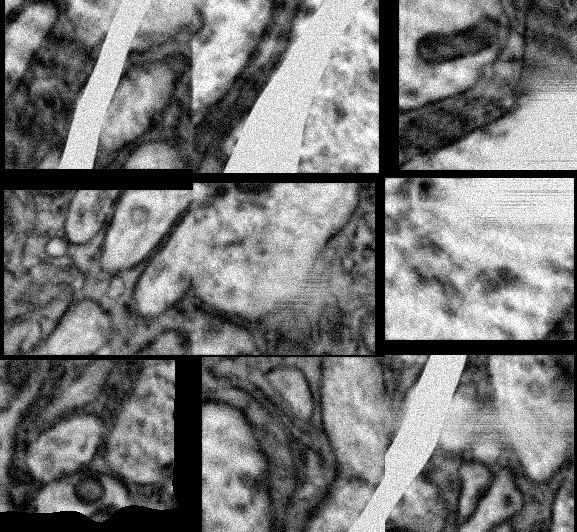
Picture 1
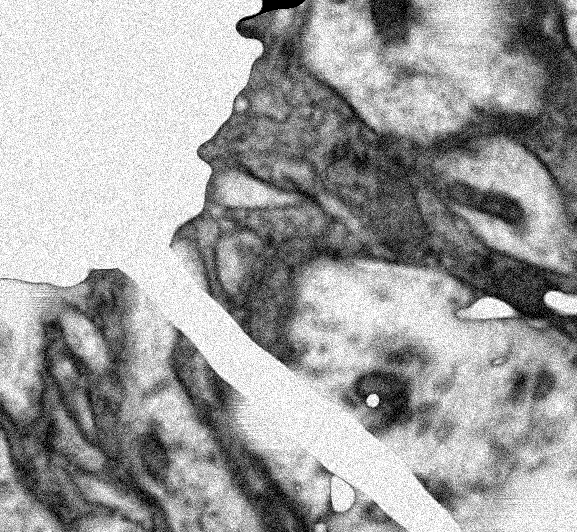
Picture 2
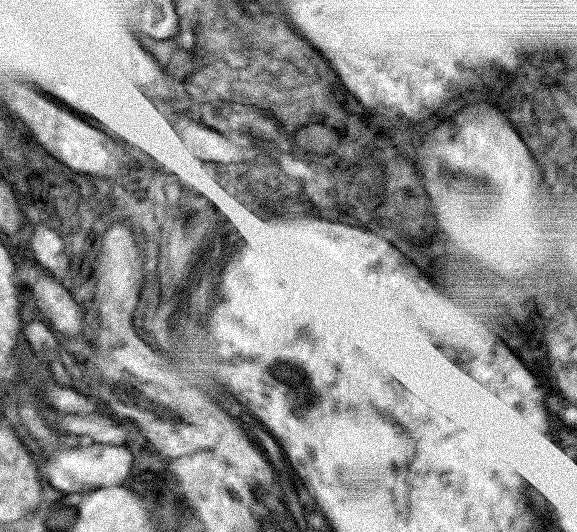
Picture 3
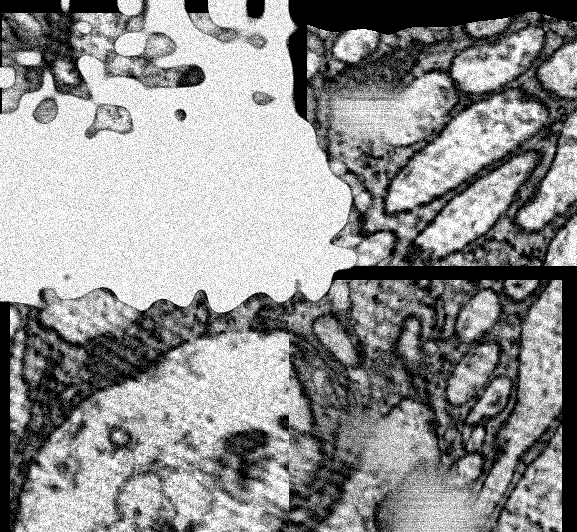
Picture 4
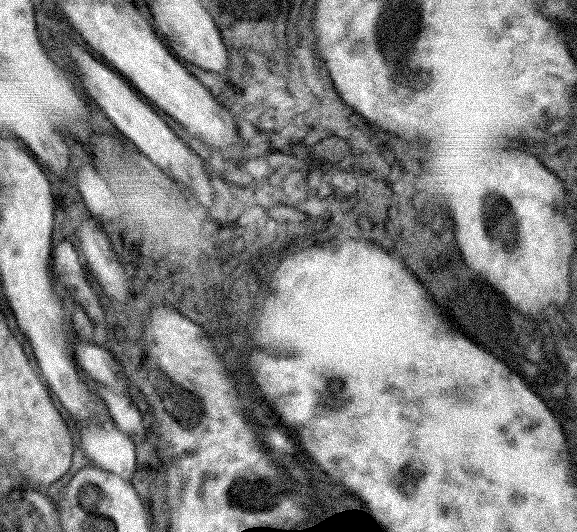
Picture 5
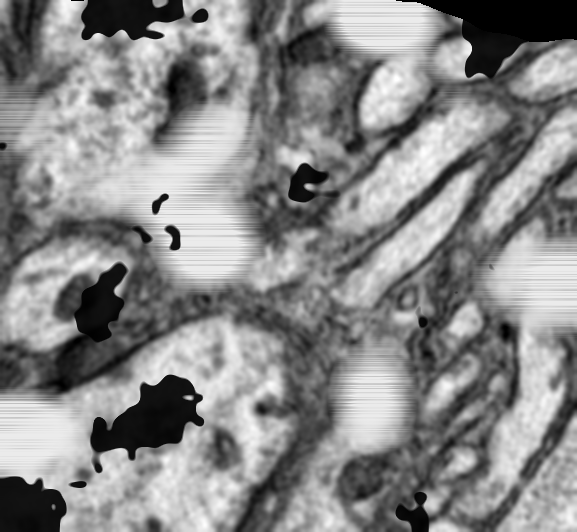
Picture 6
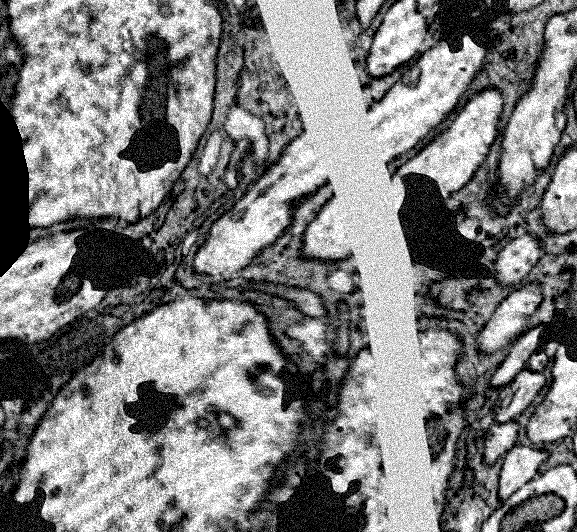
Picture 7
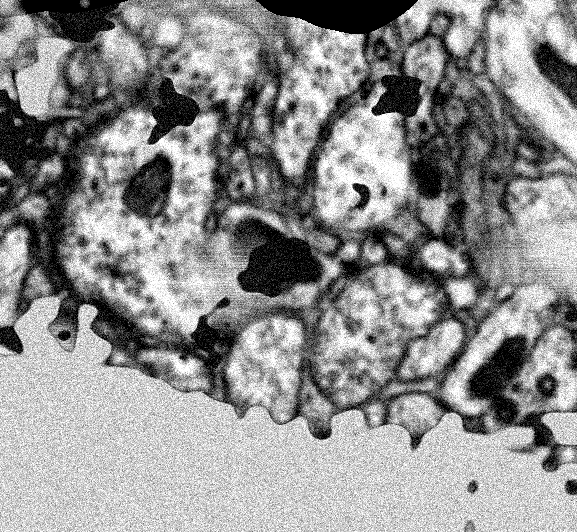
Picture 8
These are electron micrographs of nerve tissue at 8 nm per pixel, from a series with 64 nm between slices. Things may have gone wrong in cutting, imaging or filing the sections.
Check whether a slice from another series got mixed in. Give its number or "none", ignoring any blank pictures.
8

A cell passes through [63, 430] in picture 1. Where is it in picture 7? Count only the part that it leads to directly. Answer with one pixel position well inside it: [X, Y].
[522, 465]

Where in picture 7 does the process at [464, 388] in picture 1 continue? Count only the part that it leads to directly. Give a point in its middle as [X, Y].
[509, 320]

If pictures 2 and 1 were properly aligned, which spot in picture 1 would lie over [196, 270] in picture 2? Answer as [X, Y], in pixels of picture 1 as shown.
[331, 401]

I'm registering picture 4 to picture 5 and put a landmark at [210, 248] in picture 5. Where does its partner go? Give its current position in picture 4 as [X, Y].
[347, 343]

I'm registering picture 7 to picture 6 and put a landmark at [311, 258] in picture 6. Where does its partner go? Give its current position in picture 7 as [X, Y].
[277, 213]

